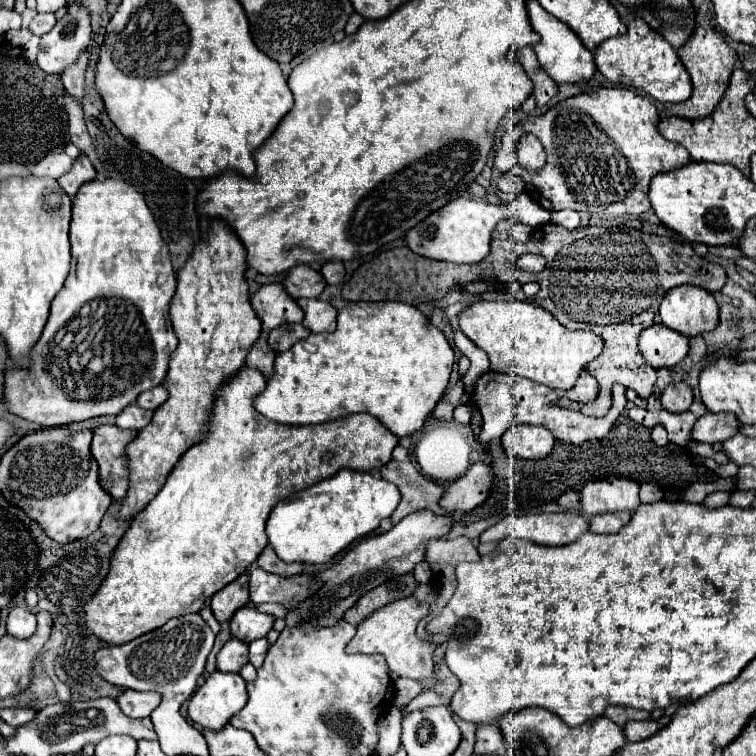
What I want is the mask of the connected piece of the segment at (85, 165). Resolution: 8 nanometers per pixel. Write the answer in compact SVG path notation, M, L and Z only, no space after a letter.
M81 153L81 155L73 161L73 167L71 167L65 175L61 175L57 181L59 181L59 185L65 189L65 193L67 193L69 197L75 197L77 189L79 189L83 183L93 181L93 179L95 179L95 169L93 169L89 157Z

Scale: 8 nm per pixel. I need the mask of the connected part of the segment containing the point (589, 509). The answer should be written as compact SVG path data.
M625 477L589 481L581 489L581 507L585 517L613 511L635 511L639 503L639 483Z

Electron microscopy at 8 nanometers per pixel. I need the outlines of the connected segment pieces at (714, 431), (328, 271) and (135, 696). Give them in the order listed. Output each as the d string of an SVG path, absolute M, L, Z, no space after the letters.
M707 411L701 415L693 427L693 441L705 441L705 443L717 443L725 441L739 433L741 423L733 413L711 413Z
M329 261L321 267L321 275L325 275L325 281L329 285L339 285L345 277L345 267L341 261Z
M131 689L123 691L117 697L121 711L131 719L137 719L137 715L149 717L151 711L159 705L159 701L161 701L161 697L157 693L139 693L139 691L131 691Z

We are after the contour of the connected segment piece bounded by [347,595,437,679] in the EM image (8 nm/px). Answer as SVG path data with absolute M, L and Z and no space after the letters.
M413 595L401 601L385 605L381 611L375 611L365 621L357 625L355 637L349 641L349 653L381 653L387 659L387 665L399 677L411 679L431 679L433 677L433 651L435 643L425 643L417 637L417 623L429 613L429 605L417 601Z

